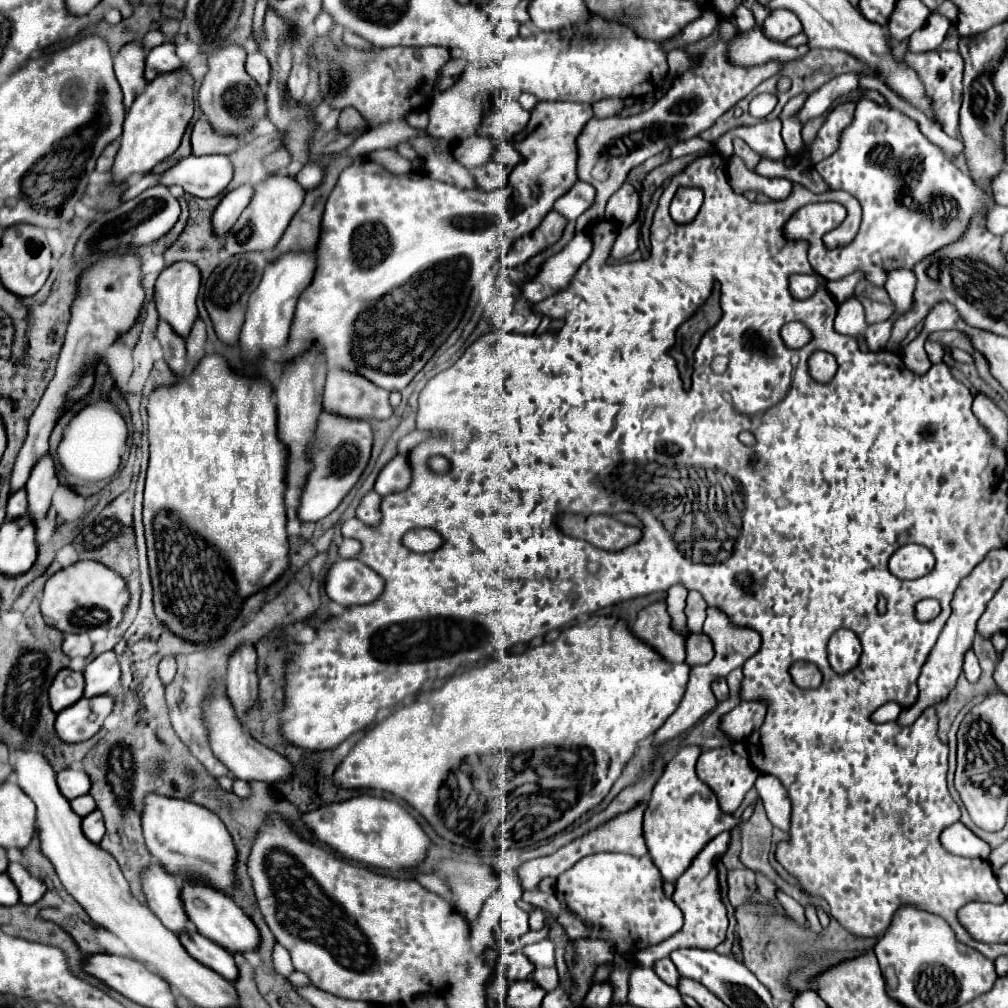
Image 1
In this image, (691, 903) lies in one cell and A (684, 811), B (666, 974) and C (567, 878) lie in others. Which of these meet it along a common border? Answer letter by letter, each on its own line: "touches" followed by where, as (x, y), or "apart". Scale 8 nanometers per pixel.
A: touches (699, 852)
B: touches (659, 959)
C: touches (670, 935)

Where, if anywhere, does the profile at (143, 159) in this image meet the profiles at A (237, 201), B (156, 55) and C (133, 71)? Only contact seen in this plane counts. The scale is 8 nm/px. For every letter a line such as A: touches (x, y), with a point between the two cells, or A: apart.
A: apart
B: touches (165, 73)
C: touches (137, 96)

